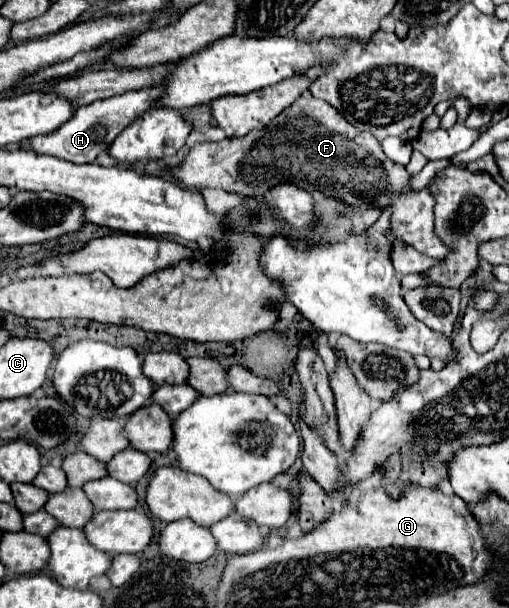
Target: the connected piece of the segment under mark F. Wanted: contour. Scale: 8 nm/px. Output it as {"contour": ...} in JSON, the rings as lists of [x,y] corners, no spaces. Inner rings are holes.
{"contour":[[[302,95],[294,105],[296,111],[280,113],[268,129],[238,139],[222,139],[220,143],[194,145],[184,161],[178,167],[170,167],[168,173],[190,189],[220,187],[238,195],[262,195],[278,183],[292,183],[308,193],[318,191],[358,207],[392,205],[392,233],[420,253],[442,259],[446,247],[434,237],[434,199],[428,189],[404,193],[402,189],[410,179],[406,169],[382,153],[378,139],[354,129],[354,125],[326,101]]]}

